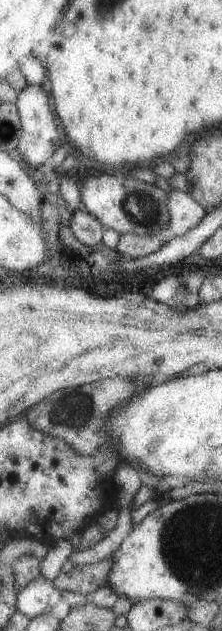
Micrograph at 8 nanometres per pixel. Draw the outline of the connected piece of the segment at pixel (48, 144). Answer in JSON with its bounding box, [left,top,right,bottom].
[16,83,62,169]

